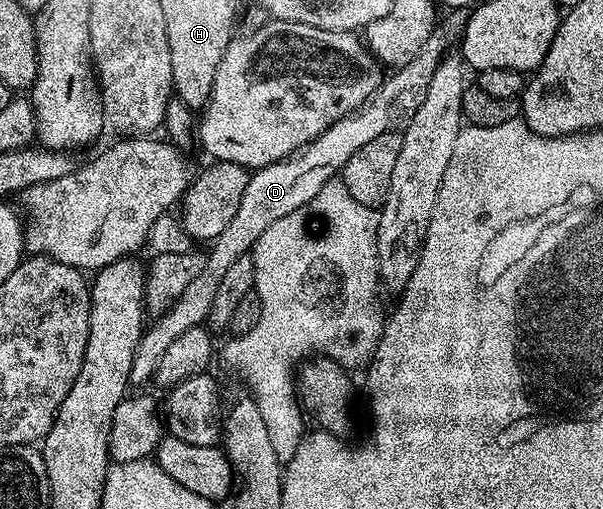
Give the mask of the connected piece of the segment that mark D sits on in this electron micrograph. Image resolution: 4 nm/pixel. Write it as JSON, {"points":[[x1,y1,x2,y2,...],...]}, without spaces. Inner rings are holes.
{"points":[[434,42,425,44,421,53,402,69,396,70,392,74,395,76,392,79,390,76,359,111,350,115,348,119,337,121,321,137,315,139,310,146,304,147,294,157,288,157,282,163,270,163,267,167,260,167,250,172,251,180,249,185,245,187,245,197,241,197,241,206,237,209,237,214,233,216,233,221,229,221,229,225,225,225,225,233,221,233,213,241,212,247,215,248,206,252,208,260,201,275,189,283,185,293,172,305,170,310,156,318,152,327,150,324,144,330,143,337,139,340,137,349,133,353,130,382,132,388,142,388,139,387,142,383,148,382,150,384,154,380,157,365,161,365,161,357,169,350,169,345,173,345,173,341,177,341,177,337,181,337,181,333,185,333,185,329,201,327,208,322,213,297,217,297,217,289,221,285,221,281,225,281,225,273,229,273,229,269,233,269,237,257,250,252,251,248,255,246,257,237,261,237,261,233,265,233,265,229,269,229,269,225,273,225,273,221,281,221,281,217,289,217,289,213,293,213,304,207,309,201,313,201,313,197,317,197,317,193,321,193,323,186,332,182,342,172,343,166,349,161,349,157,353,157,353,153,357,153,357,149,369,145,369,141,381,137,381,133,393,133,394,131,401,133,409,125,409,121,413,121,413,115,417,113,417,109,421,109,421,101,425,101,425,93,429,93,429,81,441,58,441,51,438,51,435,46]]}

